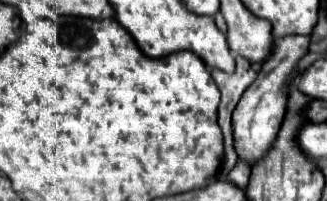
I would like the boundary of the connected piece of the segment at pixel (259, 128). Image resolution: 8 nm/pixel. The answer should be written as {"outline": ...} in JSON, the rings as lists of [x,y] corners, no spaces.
{"outline":[[[283,37],[283,39],[275,39],[275,51],[271,53],[271,57],[263,63],[261,73],[257,75],[257,81],[247,89],[247,93],[243,93],[239,105],[235,107],[233,113],[233,135],[235,135],[235,149],[237,155],[249,163],[255,163],[259,157],[263,157],[271,143],[277,137],[277,131],[281,127],[281,121],[285,117],[285,107],[287,107],[287,93],[285,83],[291,77],[293,69],[297,67],[299,59],[307,55],[307,47],[309,47],[309,37]]]}

